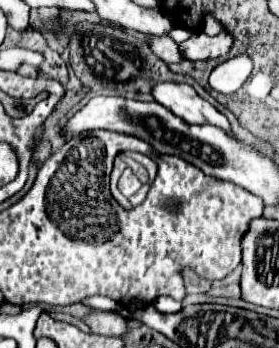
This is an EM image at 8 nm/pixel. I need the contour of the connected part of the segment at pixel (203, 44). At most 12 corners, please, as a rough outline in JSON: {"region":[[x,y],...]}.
{"region":[[192,34],[180,44],[182,58],[208,60],[226,56],[232,36]]}

